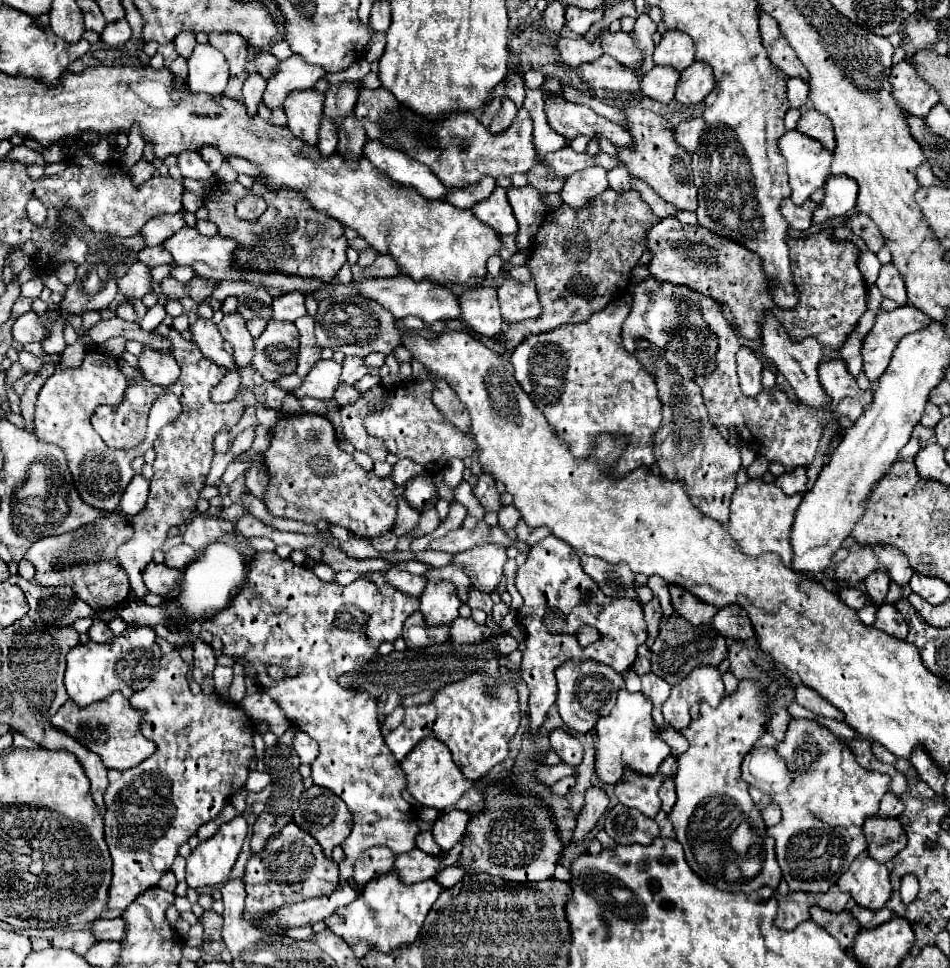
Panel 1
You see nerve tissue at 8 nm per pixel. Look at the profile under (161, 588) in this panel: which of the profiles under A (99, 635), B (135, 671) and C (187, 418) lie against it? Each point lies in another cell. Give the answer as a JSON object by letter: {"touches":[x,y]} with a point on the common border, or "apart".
{"A":"apart","B":"apart","C":{"touches":[142,577]}}

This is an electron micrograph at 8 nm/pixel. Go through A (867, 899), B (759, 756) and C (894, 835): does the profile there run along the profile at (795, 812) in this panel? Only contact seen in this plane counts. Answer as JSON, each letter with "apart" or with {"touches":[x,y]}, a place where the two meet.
{"A":{"touches":[848,867]},"B":{"touches":[789,771]},"C":{"touches":[863,830]}}

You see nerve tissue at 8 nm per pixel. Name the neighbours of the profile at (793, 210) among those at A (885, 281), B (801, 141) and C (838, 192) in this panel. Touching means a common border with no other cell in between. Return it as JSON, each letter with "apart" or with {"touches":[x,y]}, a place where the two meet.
{"A":"apart","B":{"touches":[798,204]},"C":{"touches":[812,214]}}

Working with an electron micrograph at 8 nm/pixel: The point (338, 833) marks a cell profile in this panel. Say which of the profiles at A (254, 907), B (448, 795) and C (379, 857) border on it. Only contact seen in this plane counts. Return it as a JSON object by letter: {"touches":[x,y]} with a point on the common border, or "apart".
{"A":{"touches":[313,837]},"B":"apart","C":"apart"}

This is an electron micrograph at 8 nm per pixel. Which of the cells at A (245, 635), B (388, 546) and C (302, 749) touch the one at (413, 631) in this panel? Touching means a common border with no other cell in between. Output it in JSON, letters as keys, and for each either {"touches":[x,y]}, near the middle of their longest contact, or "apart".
{"A":{"touches":[405,620]},"B":"apart","C":"apart"}

